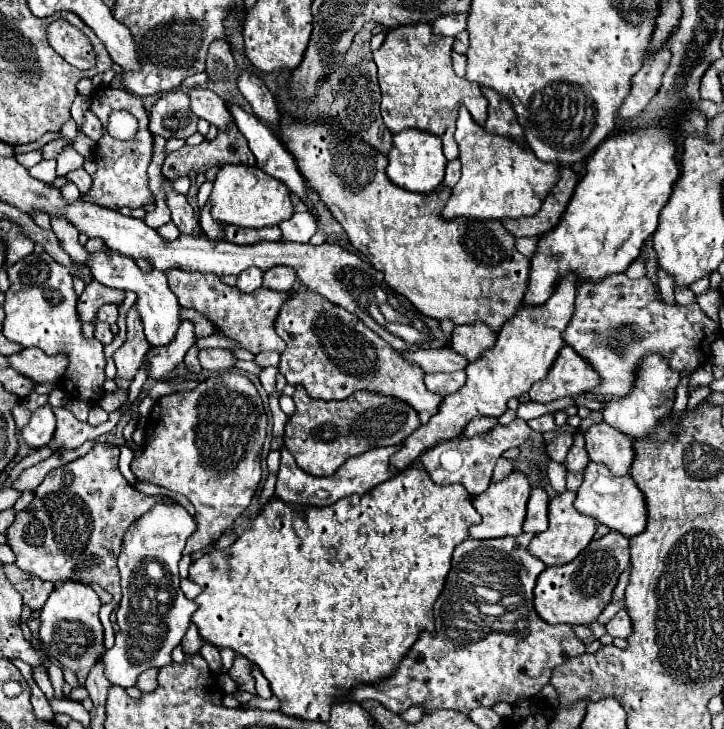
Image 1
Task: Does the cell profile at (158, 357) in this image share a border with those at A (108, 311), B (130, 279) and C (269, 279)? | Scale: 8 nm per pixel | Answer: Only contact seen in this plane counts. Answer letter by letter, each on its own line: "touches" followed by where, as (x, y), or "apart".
A: apart
B: touches (173, 339)
C: apart

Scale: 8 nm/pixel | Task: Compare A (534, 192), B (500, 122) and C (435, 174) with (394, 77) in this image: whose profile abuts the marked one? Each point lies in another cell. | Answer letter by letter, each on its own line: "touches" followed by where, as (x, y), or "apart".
A: touches (470, 115)
B: touches (487, 105)
C: touches (430, 133)

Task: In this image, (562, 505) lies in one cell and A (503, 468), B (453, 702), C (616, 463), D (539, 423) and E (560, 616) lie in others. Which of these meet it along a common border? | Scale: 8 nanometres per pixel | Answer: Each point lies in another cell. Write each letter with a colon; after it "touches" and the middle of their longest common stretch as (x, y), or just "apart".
A: apart
B: touches (534, 555)
C: apart
D: apart
E: touches (573, 559)

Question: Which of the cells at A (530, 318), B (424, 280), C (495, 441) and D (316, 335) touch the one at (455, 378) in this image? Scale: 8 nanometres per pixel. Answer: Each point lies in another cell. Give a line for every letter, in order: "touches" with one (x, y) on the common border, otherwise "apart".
A: touches (462, 386)
B: apart
C: apart
D: touches (428, 388)

